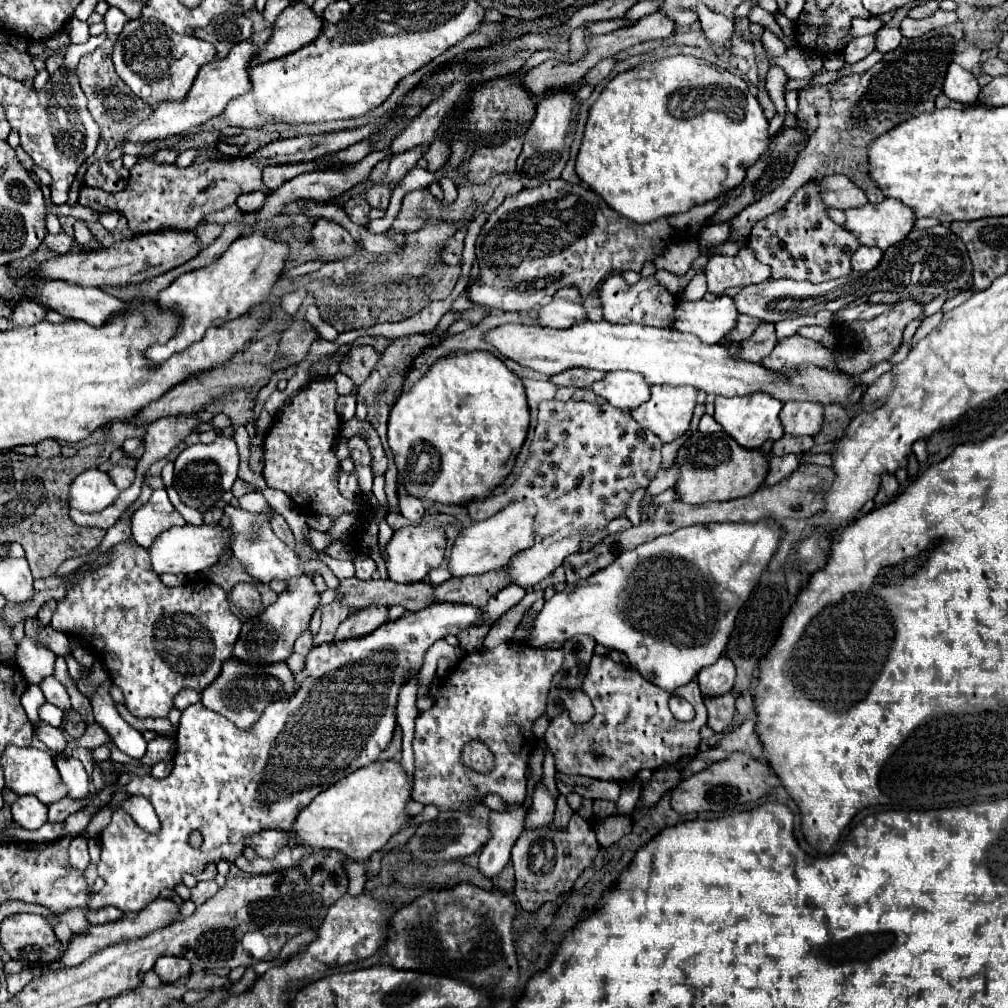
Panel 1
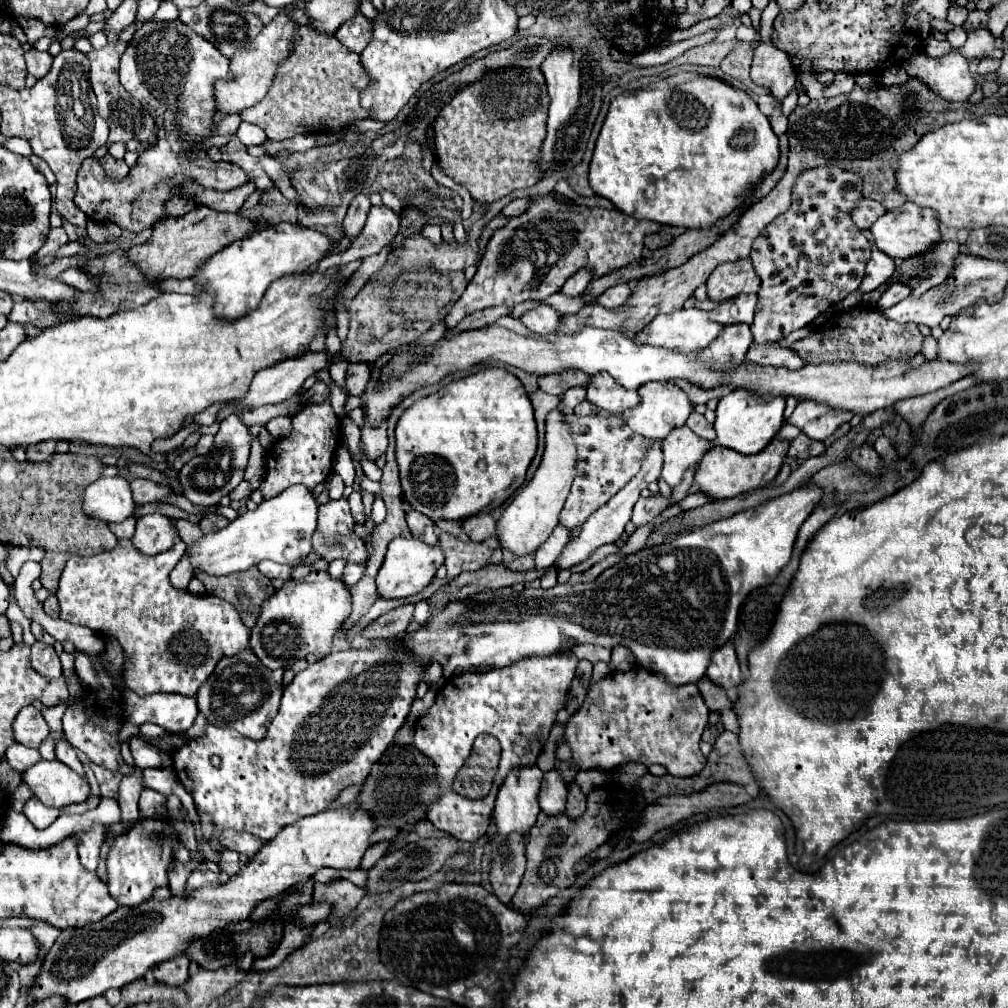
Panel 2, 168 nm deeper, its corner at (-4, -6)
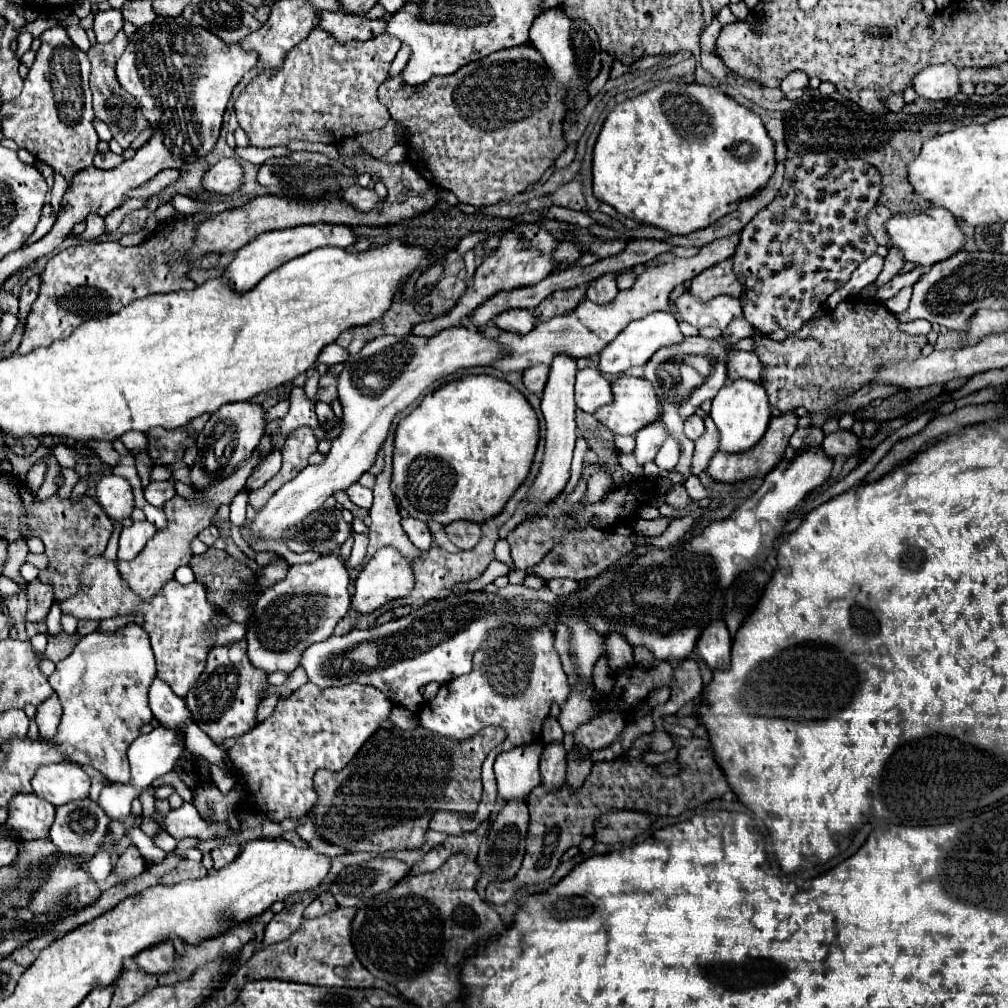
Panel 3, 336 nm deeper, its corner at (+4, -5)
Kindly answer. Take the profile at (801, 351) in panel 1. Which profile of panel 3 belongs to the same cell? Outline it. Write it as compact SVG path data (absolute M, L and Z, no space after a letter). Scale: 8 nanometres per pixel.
M730 351L728 353L728 379L750 379L750 381L760 381L762 379L762 369L764 365L752 351Z

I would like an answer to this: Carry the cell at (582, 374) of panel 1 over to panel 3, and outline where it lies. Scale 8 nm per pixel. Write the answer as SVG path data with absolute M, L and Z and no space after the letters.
M534 365L524 371L524 385L532 393L542 393L548 381L548 365Z

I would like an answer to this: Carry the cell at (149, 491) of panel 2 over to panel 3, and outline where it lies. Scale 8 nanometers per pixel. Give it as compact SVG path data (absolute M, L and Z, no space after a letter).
M172 477L170 481L162 481L162 483L152 481L152 483L144 489L144 497L146 497L146 501L148 501L150 505L154 505L154 507L164 507L164 503L170 501L170 499L176 495L174 483L176 483L174 477Z

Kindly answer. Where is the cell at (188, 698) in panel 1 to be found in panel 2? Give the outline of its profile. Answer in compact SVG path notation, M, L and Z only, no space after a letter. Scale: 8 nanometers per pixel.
M122 688L122 704L128 722L138 726L152 722L168 732L184 732L198 716L196 698L176 694L152 694L140 698L132 690Z

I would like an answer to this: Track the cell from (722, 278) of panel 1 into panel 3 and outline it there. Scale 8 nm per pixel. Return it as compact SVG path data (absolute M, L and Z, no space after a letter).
M732 259L720 261L696 275L690 283L690 291L702 301L710 301L718 295L730 295L738 299L742 295L742 285L732 271Z

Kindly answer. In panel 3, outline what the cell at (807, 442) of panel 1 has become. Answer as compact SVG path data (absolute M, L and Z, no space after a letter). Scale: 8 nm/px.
M798 427L794 431L794 435L790 437L790 445L796 449L796 451L802 451L802 449L812 449L812 447L820 447L822 445L822 439L824 439L824 433L822 429L816 429L816 427Z

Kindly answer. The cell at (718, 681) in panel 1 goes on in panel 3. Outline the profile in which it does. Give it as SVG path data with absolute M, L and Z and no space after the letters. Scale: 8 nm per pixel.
M716 619L704 629L704 633L700 633L696 647L710 669L726 669L730 665L730 643L732 639L724 621Z

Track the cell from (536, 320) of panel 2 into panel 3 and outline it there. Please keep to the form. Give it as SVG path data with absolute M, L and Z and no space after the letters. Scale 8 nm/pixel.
M508 309L494 317L494 325L512 333L528 333L536 325L536 317L528 309Z

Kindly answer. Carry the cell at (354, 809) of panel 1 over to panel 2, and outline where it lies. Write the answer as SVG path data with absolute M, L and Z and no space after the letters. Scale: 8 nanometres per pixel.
M360 804L328 808L280 830L280 834L266 842L256 858L226 884L208 884L186 898L172 896L164 902L152 898L136 908L120 906L92 926L68 928L56 938L44 958L42 972L34 982L34 1000L62 994L68 1002L78 1004L104 994L108 988L122 988L142 978L154 964L180 954L190 938L208 936L228 922L246 920L260 900L282 894L286 888L310 878L322 866L358 870L364 852L372 846L370 838L374 830L376 820Z

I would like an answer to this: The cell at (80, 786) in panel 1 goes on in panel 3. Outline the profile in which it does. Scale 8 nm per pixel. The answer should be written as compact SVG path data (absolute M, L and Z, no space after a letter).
M56 695L48 697L48 701L44 701L44 705L38 705L36 707L36 723L40 727L40 735L44 739L50 739L54 737L56 733L56 725L60 723L60 701Z

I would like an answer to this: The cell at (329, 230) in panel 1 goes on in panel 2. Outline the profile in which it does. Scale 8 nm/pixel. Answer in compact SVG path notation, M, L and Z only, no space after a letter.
M362 192L350 202L348 212L346 212L346 218L342 222L342 230L344 230L344 236L348 240L354 240L362 232L362 228L366 224L366 216L368 216L370 206L372 206L370 204L370 196L368 194L362 194Z

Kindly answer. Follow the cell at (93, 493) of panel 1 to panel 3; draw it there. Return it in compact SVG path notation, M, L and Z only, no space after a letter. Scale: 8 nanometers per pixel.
M104 475L96 485L96 495L110 519L122 521L134 509L134 493L130 483L118 475Z

